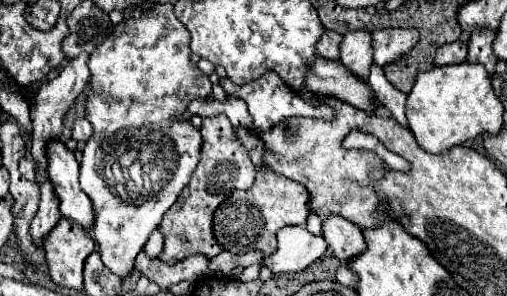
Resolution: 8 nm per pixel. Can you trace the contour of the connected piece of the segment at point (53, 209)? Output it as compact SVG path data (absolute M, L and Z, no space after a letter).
M47 179L41 185L41 203L39 203L39 211L31 223L31 235L33 241L41 247L43 237L57 225L57 221L61 219L61 211L59 211L59 199L55 195L53 183Z

